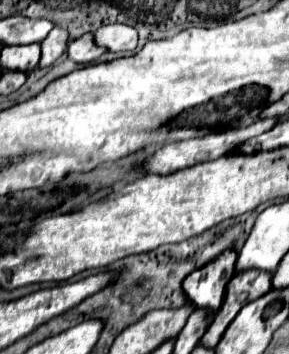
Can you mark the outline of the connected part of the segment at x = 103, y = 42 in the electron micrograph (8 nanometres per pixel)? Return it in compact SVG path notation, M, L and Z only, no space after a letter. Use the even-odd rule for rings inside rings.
M110 23L102 25L94 39L100 47L106 47L108 51L132 51L138 43L138 33L134 27L128 27L124 23Z

